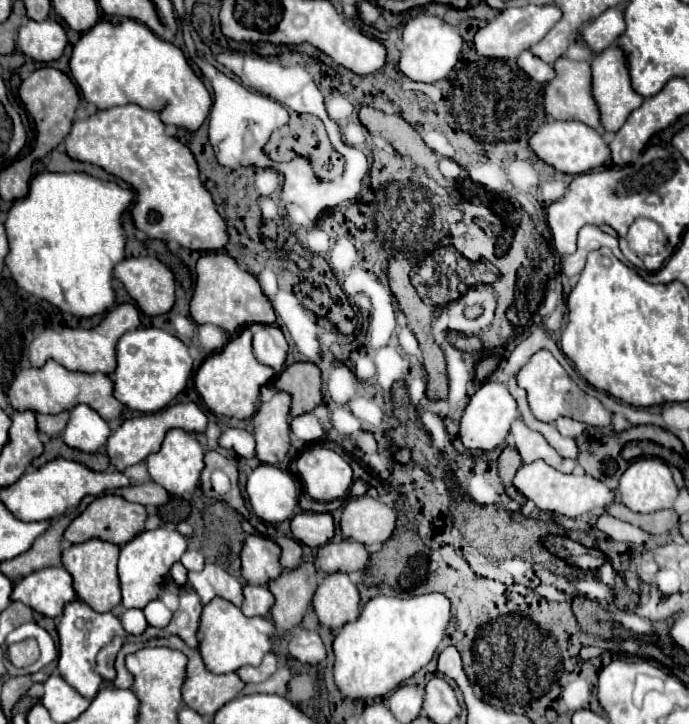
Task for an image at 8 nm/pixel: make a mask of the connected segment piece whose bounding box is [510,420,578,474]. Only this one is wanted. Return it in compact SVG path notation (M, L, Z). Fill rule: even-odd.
M516 420L512 424L512 440L514 440L514 446L518 448L520 456L522 456L522 462L534 462L534 460L544 460L546 464L550 464L552 468L568 474L568 472L574 472L578 462L576 460L568 460L568 458L562 458L546 440L540 432L534 432L530 430L524 420Z

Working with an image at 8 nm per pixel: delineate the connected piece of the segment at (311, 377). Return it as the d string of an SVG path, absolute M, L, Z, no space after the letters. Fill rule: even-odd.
M296 362L276 378L274 386L292 396L292 408L290 408L292 416L312 412L316 406L322 404L320 374L322 372L316 364Z

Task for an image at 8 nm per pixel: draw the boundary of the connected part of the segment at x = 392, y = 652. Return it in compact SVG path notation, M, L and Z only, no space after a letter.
M401 592L396 596L376 596L366 602L358 620L346 624L334 638L334 680L344 696L350 698L376 698L392 692L404 680L412 678L420 668L424 668L436 654L436 648L444 640L446 628L452 618L448 596L440 592L428 592L420 596L407 596Z

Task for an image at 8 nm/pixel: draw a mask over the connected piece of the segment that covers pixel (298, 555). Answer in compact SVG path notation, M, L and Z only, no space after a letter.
M292 540L288 552L282 552L280 562L282 562L282 568L296 568L302 562L302 546L300 546L300 542Z

